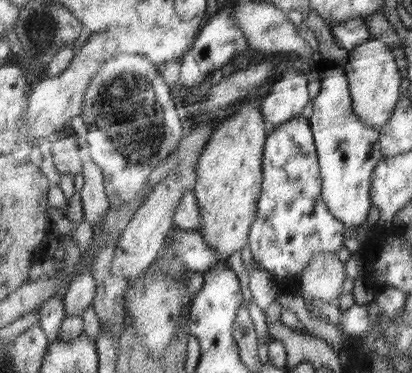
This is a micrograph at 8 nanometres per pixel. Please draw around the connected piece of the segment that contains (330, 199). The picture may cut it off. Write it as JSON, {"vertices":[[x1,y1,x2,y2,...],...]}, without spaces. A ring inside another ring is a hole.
{"vertices":[[331,67,323,71,320,88,316,97,311,101,312,115,309,118,311,131,314,133,318,149,318,161,321,165,323,179,323,199,335,217,338,217,346,227,365,226,369,219,369,211,373,209,371,200,371,181,375,167,384,159,379,145,380,130,365,124,353,109,350,81,344,67]]}

